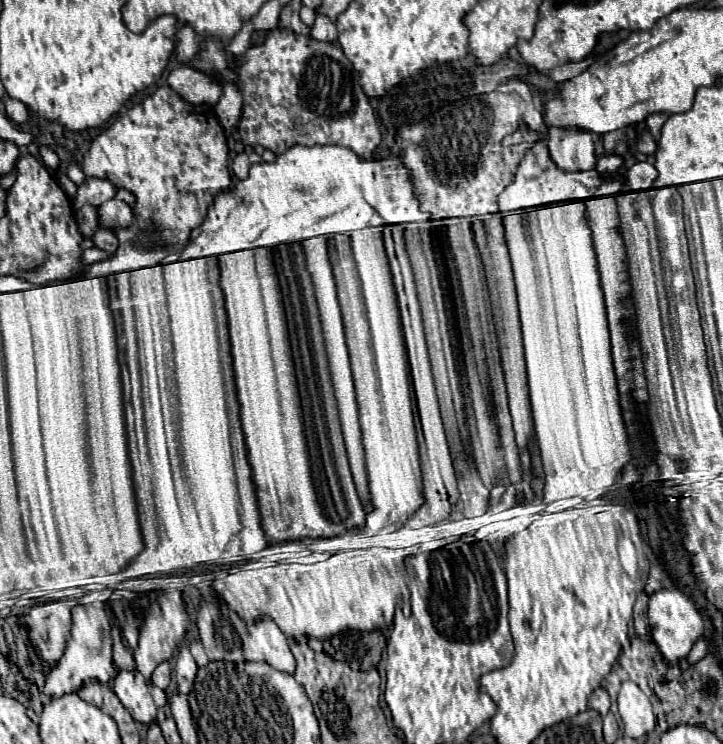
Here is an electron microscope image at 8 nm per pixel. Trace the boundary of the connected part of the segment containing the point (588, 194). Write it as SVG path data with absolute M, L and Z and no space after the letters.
M535 144L525 152L525 158L519 164L515 180L499 194L499 212L513 212L531 206L543 206L553 202L571 202L571 200L587 200L597 196L613 196L621 192L621 180L603 180L595 170L589 172L561 172L553 160L549 158L549 150L545 144Z

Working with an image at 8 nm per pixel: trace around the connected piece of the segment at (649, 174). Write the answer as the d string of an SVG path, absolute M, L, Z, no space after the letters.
M637 162L627 172L627 180L631 184L631 190L649 190L655 178L657 178L657 170L649 162Z

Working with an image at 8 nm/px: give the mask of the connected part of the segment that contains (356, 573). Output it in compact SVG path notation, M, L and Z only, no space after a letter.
M389 548L345 550L333 554L325 562L317 564L277 564L261 570L239 570L225 578L213 580L211 588L219 600L223 600L233 612L247 624L259 622L263 616L273 620L287 638L295 640L329 640L343 630L383 630L393 624L393 612L399 598L399 586L391 568L395 552Z

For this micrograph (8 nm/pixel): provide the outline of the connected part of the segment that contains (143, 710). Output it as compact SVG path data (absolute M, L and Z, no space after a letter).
M137 670L117 672L113 680L113 690L135 722L141 722L141 724L155 722L157 708L149 694L149 686L145 684L145 680L141 680L141 674Z

